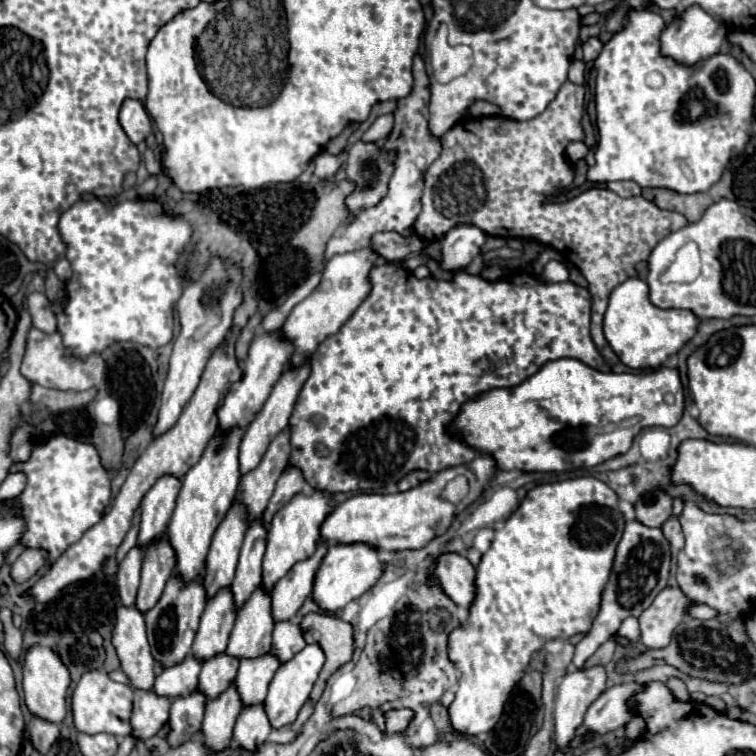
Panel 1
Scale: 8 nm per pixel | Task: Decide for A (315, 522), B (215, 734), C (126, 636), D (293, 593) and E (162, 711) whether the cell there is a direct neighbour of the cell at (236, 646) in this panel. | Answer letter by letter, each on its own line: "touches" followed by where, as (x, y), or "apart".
A: touches (266, 587)
B: apart
C: apart
D: touches (271, 607)
E: apart

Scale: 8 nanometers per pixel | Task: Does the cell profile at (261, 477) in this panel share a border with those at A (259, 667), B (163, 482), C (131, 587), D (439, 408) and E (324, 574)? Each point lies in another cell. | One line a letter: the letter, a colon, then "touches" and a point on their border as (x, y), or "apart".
A: apart
B: apart
C: apart
D: touches (290, 443)
E: apart

